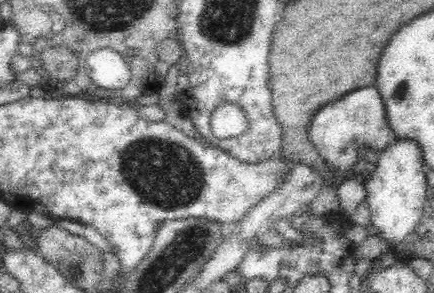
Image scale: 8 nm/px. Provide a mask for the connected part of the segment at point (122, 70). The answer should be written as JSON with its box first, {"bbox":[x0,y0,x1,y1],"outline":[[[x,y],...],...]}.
{"bbox":[86,48,132,91],"outline":[[[111,48],[94,50],[86,62],[87,74],[94,88],[103,91],[119,90],[131,81],[132,72],[125,57]]]}

